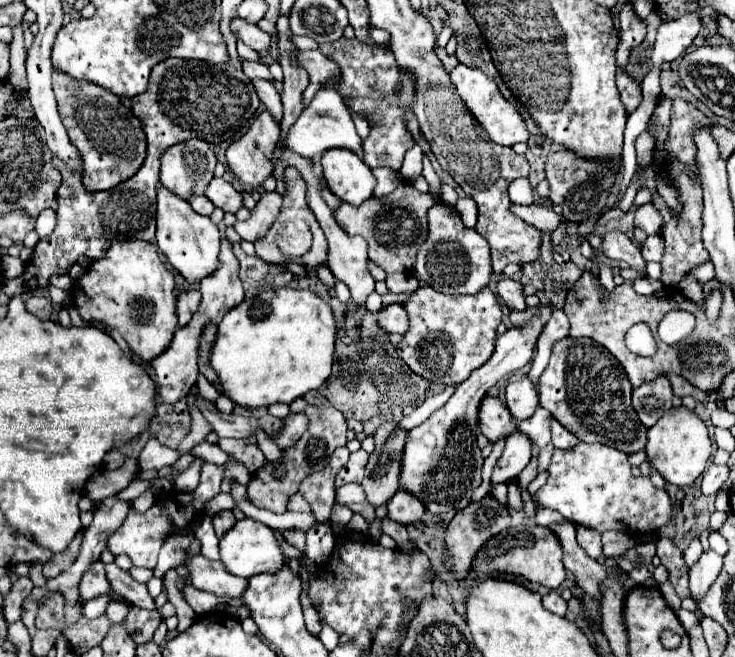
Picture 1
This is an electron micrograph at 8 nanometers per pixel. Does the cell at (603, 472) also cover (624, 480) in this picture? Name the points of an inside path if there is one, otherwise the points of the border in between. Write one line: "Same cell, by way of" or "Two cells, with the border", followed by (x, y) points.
Same cell, by way of (611, 485)

